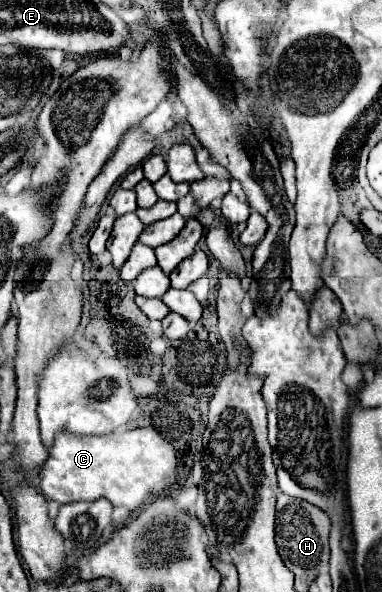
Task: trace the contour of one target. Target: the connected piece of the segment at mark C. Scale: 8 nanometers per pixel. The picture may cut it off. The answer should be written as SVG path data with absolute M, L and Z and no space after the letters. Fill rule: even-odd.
M154 428L82 438L60 432L50 448L50 458L42 466L38 490L60 504L108 498L112 506L136 510L150 504L176 482L176 466L178 458L174 446Z

